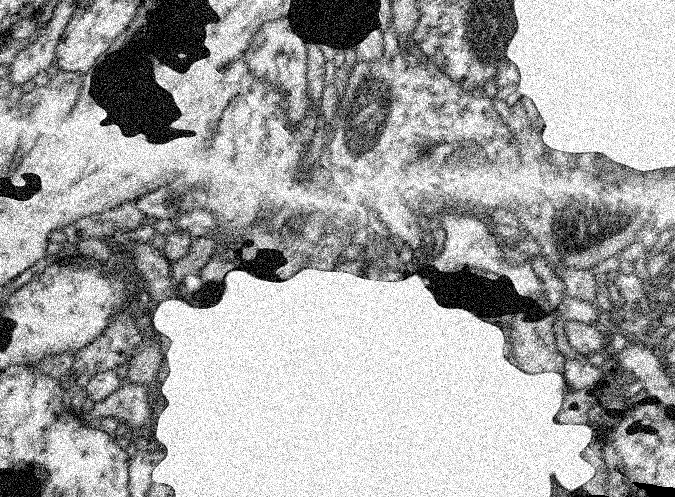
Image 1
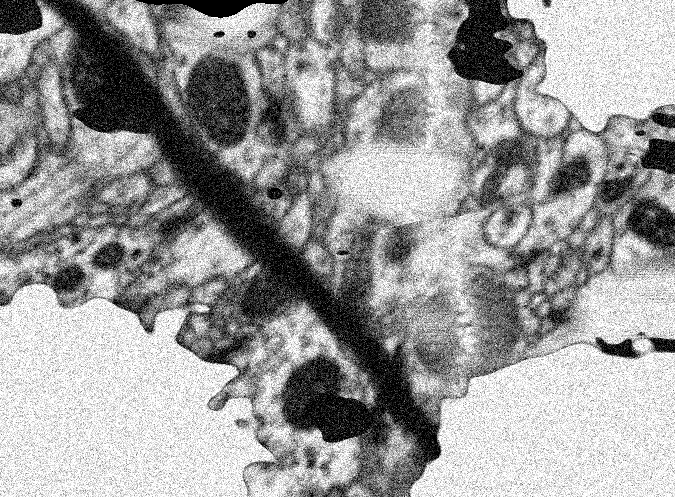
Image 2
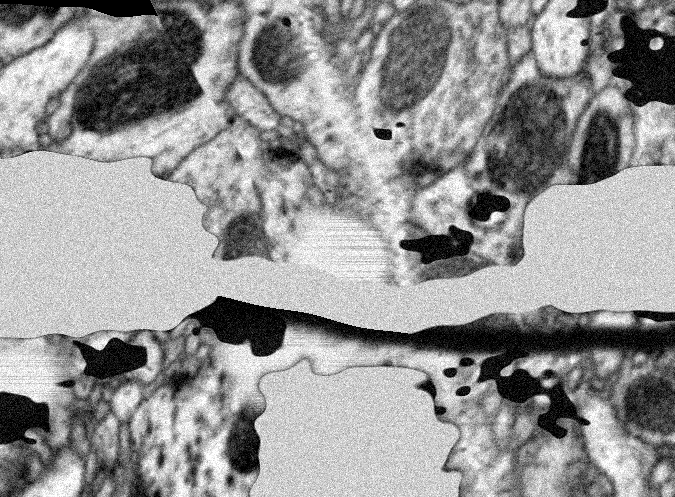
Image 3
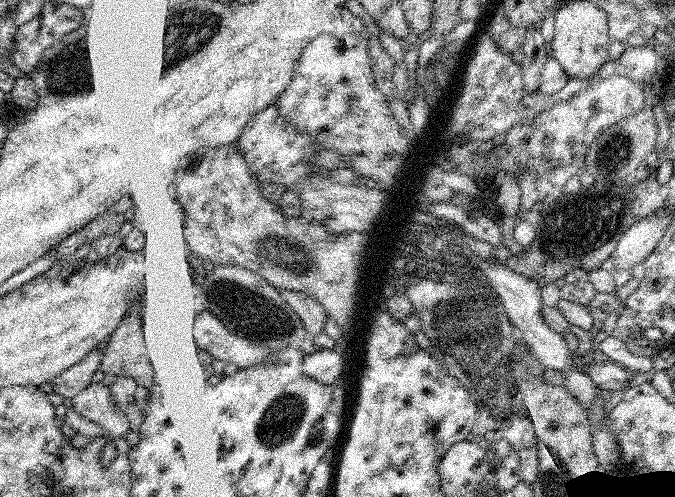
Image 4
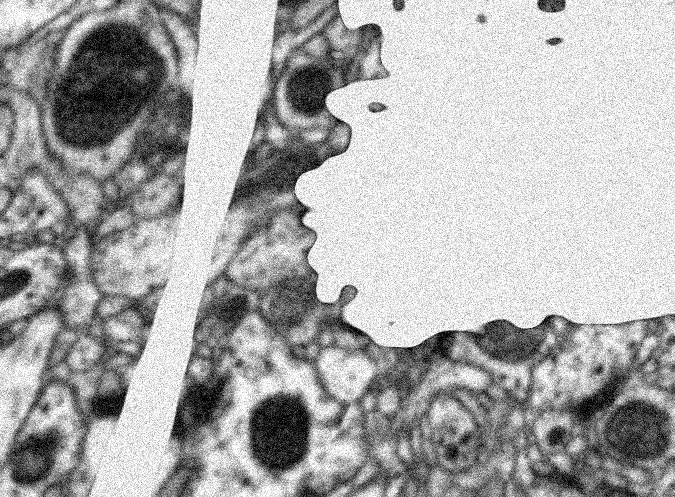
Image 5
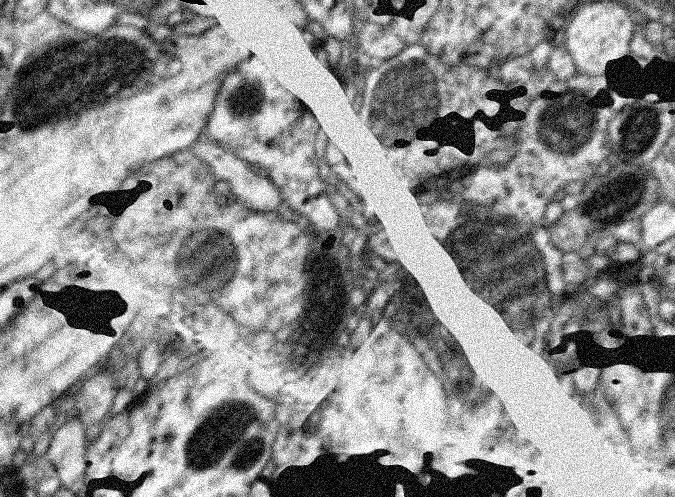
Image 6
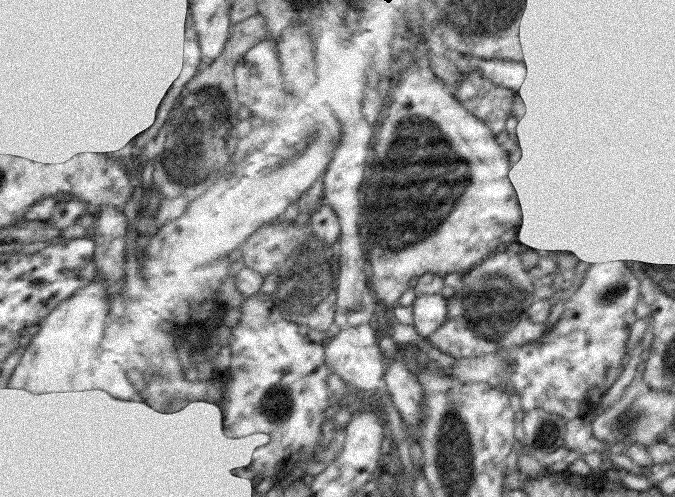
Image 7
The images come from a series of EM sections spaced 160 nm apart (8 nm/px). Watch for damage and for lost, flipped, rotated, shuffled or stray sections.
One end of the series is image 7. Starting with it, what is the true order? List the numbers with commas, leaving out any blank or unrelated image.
7, 5, 2, 3, 6, 4, 1

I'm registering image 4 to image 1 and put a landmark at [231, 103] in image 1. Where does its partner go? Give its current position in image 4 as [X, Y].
[251, 104]

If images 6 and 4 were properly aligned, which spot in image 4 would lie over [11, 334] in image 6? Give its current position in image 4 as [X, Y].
[9, 322]

